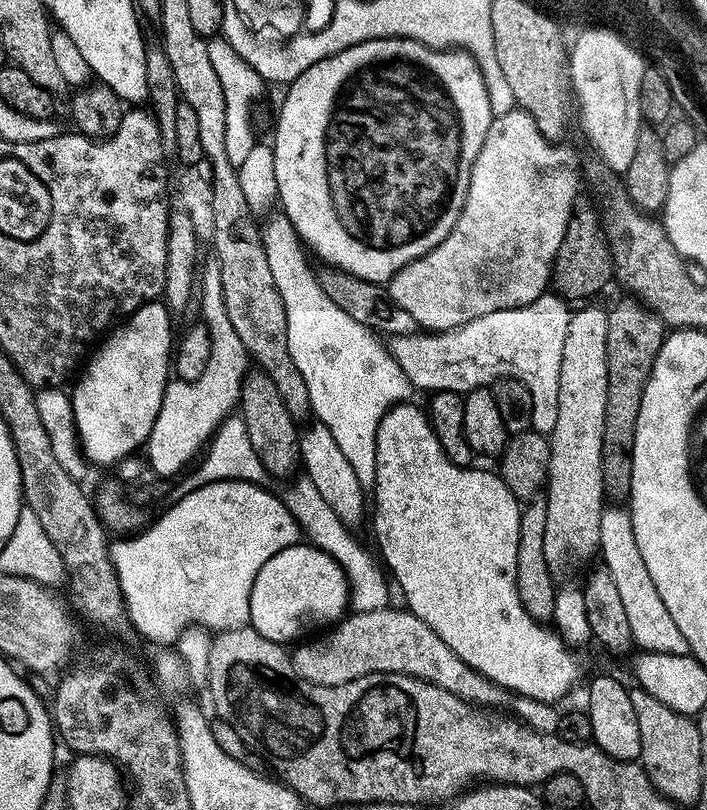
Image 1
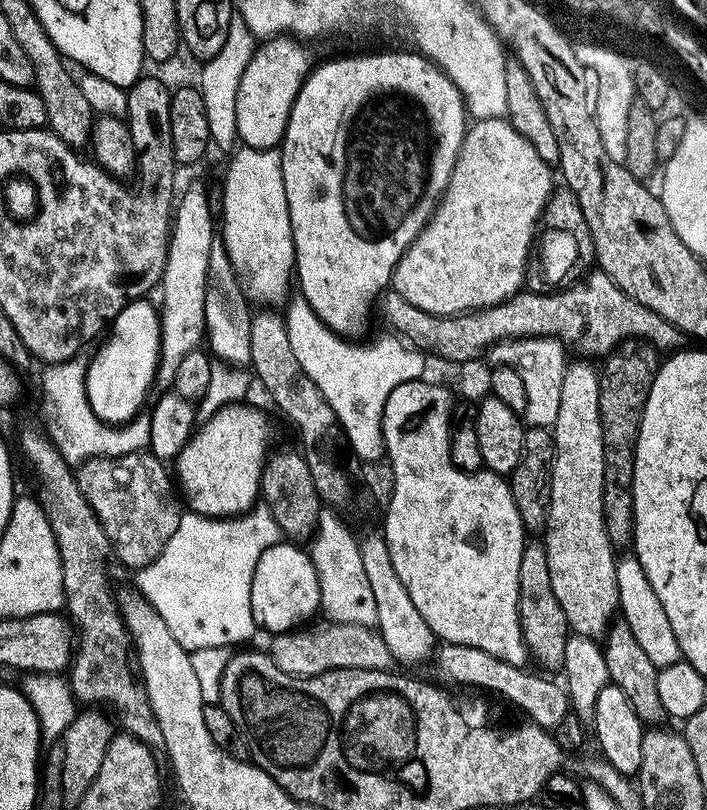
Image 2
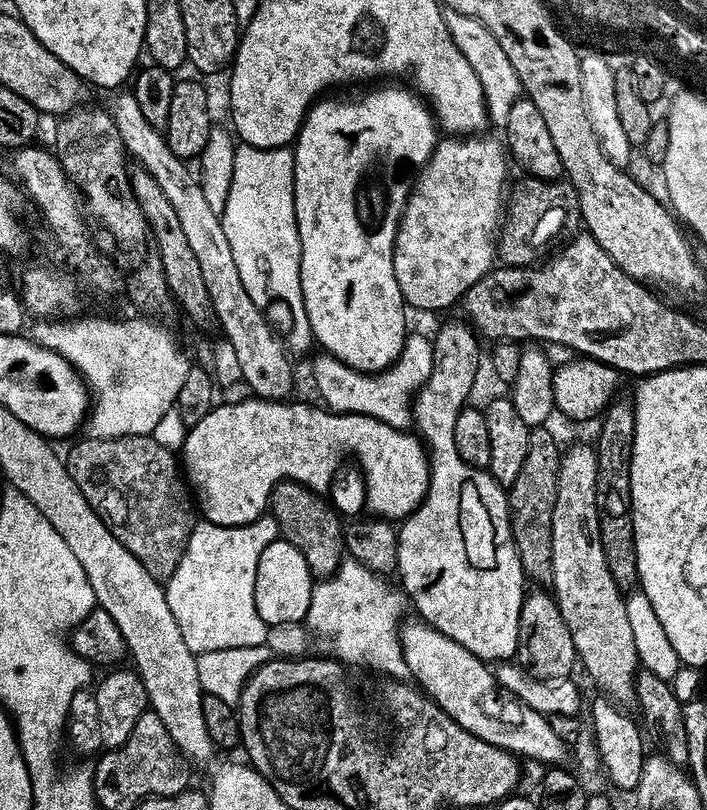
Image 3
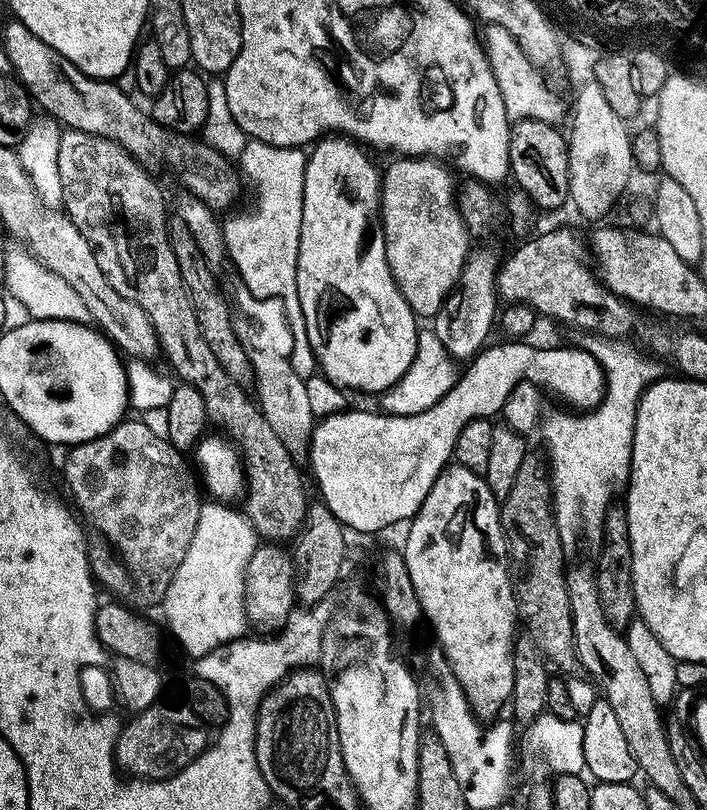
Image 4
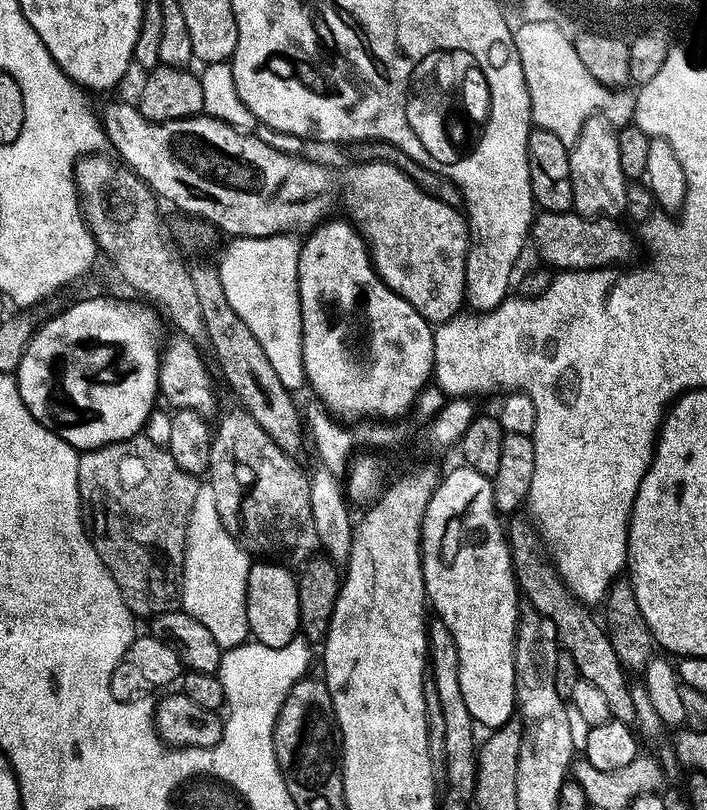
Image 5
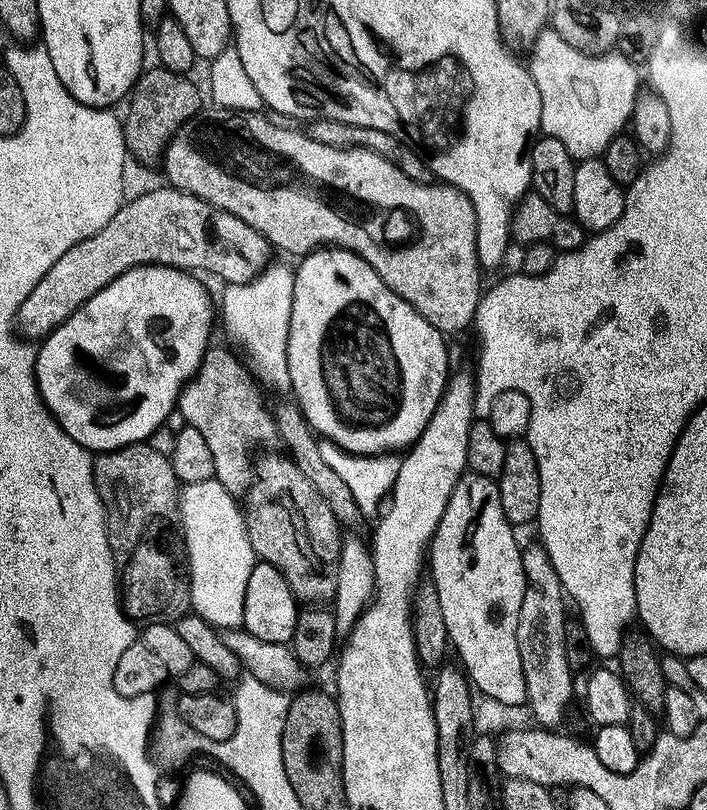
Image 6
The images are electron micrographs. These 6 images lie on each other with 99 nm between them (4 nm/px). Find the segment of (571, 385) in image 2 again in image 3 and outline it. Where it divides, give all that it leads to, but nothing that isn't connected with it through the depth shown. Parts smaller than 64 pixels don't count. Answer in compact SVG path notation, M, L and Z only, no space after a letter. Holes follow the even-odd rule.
M576 444L560 458L556 501L552 515L552 579L555 604L574 638L579 663L609 700L632 706L636 702L636 674L640 668L634 634L626 615L626 596L614 582L600 537L600 511L596 505L596 453Z

